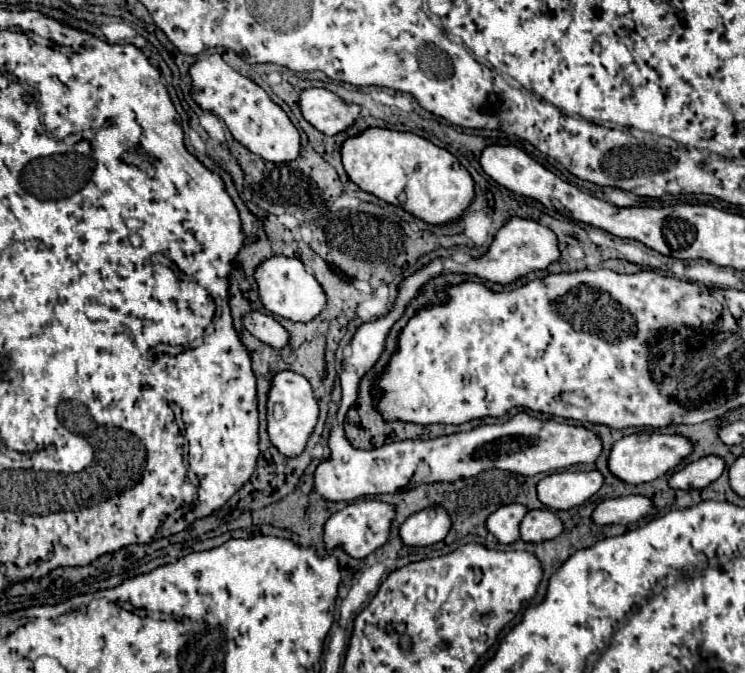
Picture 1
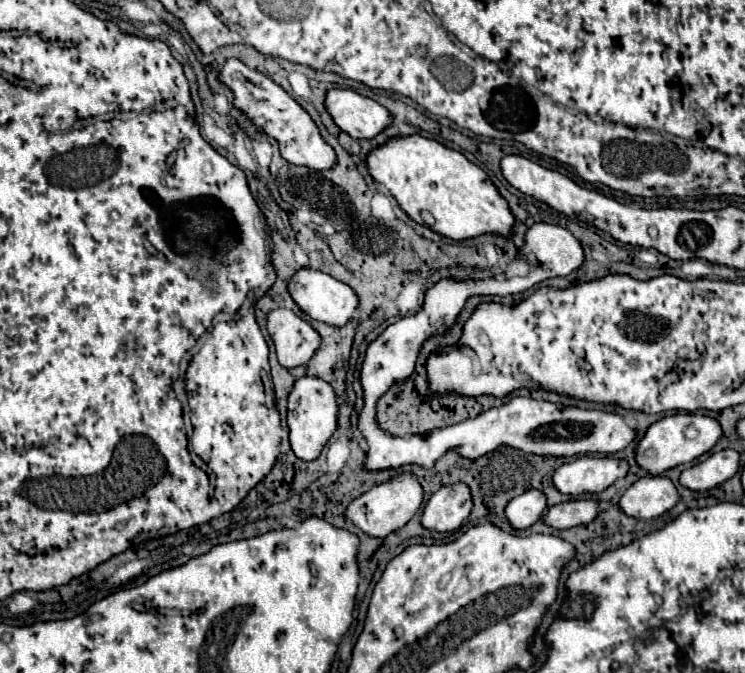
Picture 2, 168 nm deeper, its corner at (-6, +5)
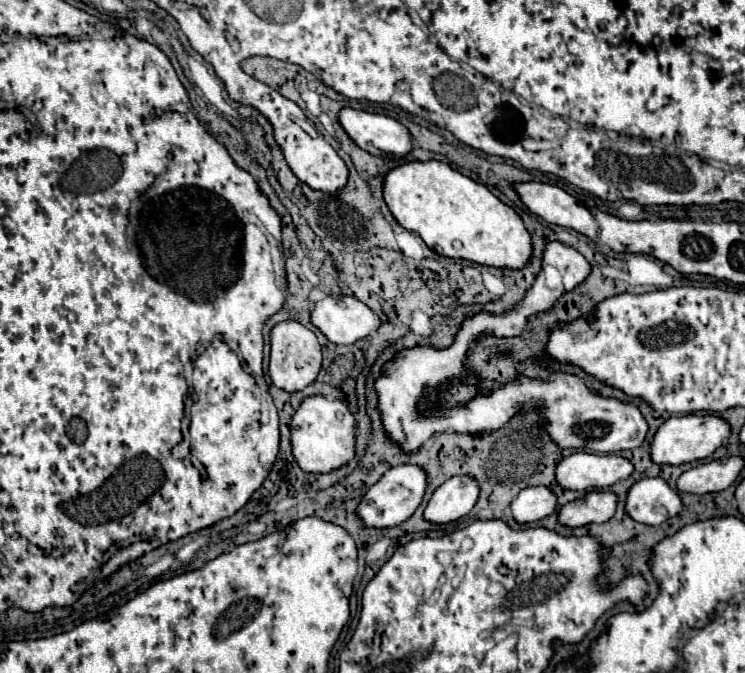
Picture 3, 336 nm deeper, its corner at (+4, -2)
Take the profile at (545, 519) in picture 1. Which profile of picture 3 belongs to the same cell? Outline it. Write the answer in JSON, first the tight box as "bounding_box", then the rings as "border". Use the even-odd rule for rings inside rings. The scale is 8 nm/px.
{"bounding_box":[559,491,617,527],"border":[[[591,491],[583,499],[567,503],[559,509],[559,523],[565,527],[583,527],[605,523],[613,517],[617,497],[611,491]]]}

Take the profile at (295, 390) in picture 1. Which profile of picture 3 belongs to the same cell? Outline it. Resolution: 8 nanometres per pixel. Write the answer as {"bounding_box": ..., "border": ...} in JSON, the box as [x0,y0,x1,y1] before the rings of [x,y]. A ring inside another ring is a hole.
{"bounding_box":[291,395,355,473],"border":[[[309,395],[297,407],[291,419],[291,447],[297,465],[307,473],[329,473],[353,457],[355,417],[343,401]]]}

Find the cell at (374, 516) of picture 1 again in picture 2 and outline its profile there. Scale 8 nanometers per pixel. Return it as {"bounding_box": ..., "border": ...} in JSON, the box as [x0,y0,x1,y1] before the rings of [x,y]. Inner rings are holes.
{"bounding_box":[347,472,423,538],"border":[[[403,472],[383,484],[375,484],[369,492],[365,492],[357,500],[353,500],[347,508],[347,518],[355,526],[359,526],[363,532],[367,532],[369,536],[383,538],[389,532],[403,528],[421,508],[421,502],[423,502],[423,488],[421,488],[417,476],[413,476],[411,472]]]}

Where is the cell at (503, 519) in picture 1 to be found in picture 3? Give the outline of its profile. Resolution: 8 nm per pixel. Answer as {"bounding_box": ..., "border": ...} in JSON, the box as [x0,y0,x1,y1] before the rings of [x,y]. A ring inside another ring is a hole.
{"bounding_box":[511,487,555,523],"border":[[[527,487],[511,501],[511,513],[517,523],[533,523],[555,511],[553,493],[547,487]]]}

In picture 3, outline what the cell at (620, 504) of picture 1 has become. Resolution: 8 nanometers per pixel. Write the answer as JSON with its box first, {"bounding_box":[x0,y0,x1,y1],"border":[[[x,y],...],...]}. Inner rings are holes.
{"bounding_box":[625,479,681,525],"border":[[[639,479],[625,499],[625,513],[643,525],[659,525],[681,511],[679,495],[661,479]]]}

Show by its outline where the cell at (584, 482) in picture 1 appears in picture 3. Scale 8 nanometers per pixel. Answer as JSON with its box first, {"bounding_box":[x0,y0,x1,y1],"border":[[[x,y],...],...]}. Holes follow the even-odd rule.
{"bounding_box":[555,453,633,491],"border":[[[573,453],[559,461],[555,479],[563,489],[587,491],[587,489],[607,489],[613,483],[627,479],[633,473],[629,459],[617,455],[593,455],[593,453]]]}

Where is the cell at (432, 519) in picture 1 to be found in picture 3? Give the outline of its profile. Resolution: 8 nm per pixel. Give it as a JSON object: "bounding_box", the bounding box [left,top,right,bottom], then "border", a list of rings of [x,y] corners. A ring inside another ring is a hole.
{"bounding_box":[423,477,479,523],"border":[[[451,477],[435,489],[423,517],[429,523],[451,523],[465,517],[479,497],[479,487],[473,477]]]}

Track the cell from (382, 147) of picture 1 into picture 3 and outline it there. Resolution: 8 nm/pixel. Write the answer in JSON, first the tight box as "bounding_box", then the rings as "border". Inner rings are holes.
{"bounding_box":[383,161,531,269],"border":[[[411,161],[391,169],[383,179],[383,199],[397,223],[407,231],[417,233],[427,243],[427,247],[431,247],[439,255],[509,269],[525,267],[531,257],[531,235],[525,229],[521,217],[509,205],[501,203],[485,185],[473,181],[467,175],[461,175],[449,163]]]}

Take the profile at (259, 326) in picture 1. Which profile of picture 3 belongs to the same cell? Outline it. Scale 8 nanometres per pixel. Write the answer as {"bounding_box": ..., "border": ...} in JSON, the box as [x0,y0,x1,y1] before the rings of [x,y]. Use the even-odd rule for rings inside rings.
{"bounding_box":[269,321,321,391],"border":[[[281,321],[271,329],[271,361],[269,361],[269,377],[275,387],[285,391],[299,391],[315,381],[321,369],[321,345],[313,331],[303,327],[297,321]]]}

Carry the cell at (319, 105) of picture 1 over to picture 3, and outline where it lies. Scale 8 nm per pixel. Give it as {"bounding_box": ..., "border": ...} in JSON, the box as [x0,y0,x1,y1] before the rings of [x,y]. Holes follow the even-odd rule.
{"bounding_box":[339,107,411,157],"border":[[[351,107],[339,111],[339,123],[351,141],[371,155],[395,155],[403,157],[411,151],[409,131],[387,115],[367,113]]]}

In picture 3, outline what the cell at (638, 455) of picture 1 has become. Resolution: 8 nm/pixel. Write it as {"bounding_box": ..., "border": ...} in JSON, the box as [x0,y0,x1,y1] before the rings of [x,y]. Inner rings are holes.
{"bounding_box":[649,415,729,465],"border":[[[681,415],[681,417],[669,417],[653,435],[649,457],[657,465],[683,465],[697,459],[709,457],[721,443],[729,437],[729,425],[727,421],[715,417],[715,415]]]}

